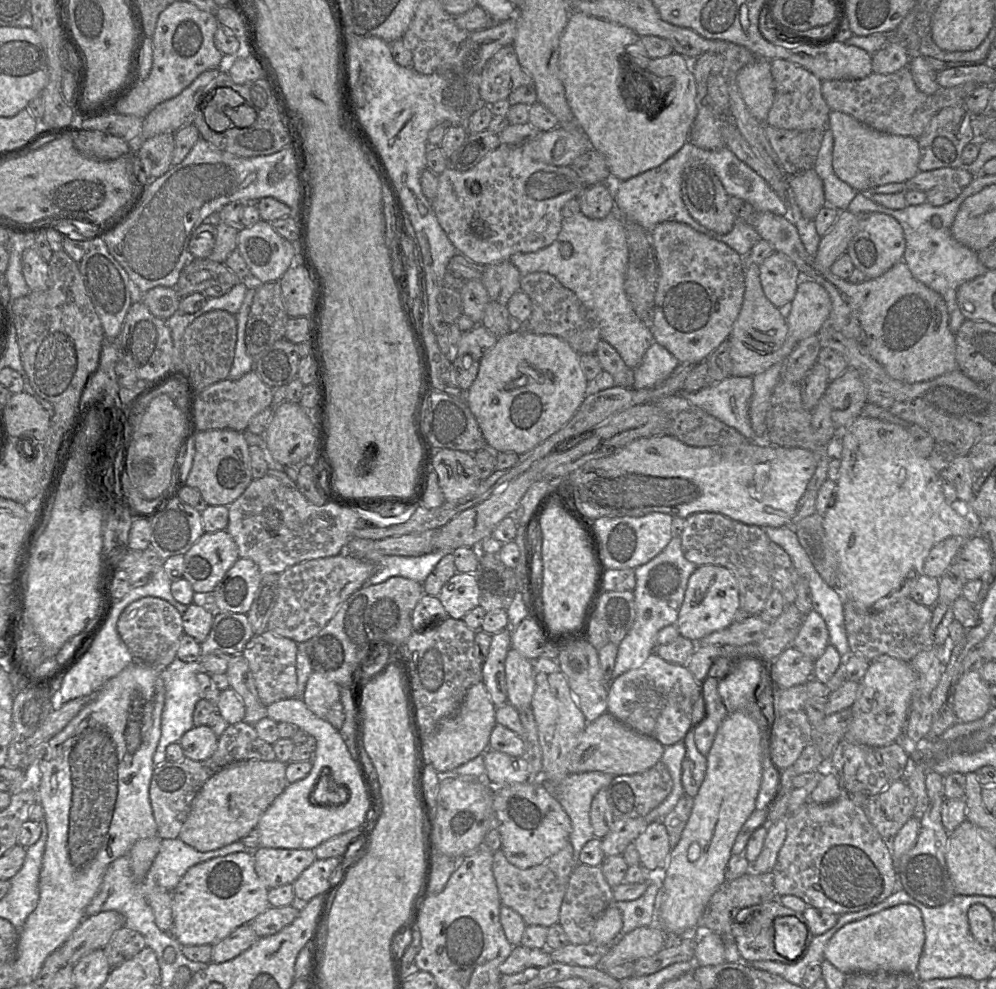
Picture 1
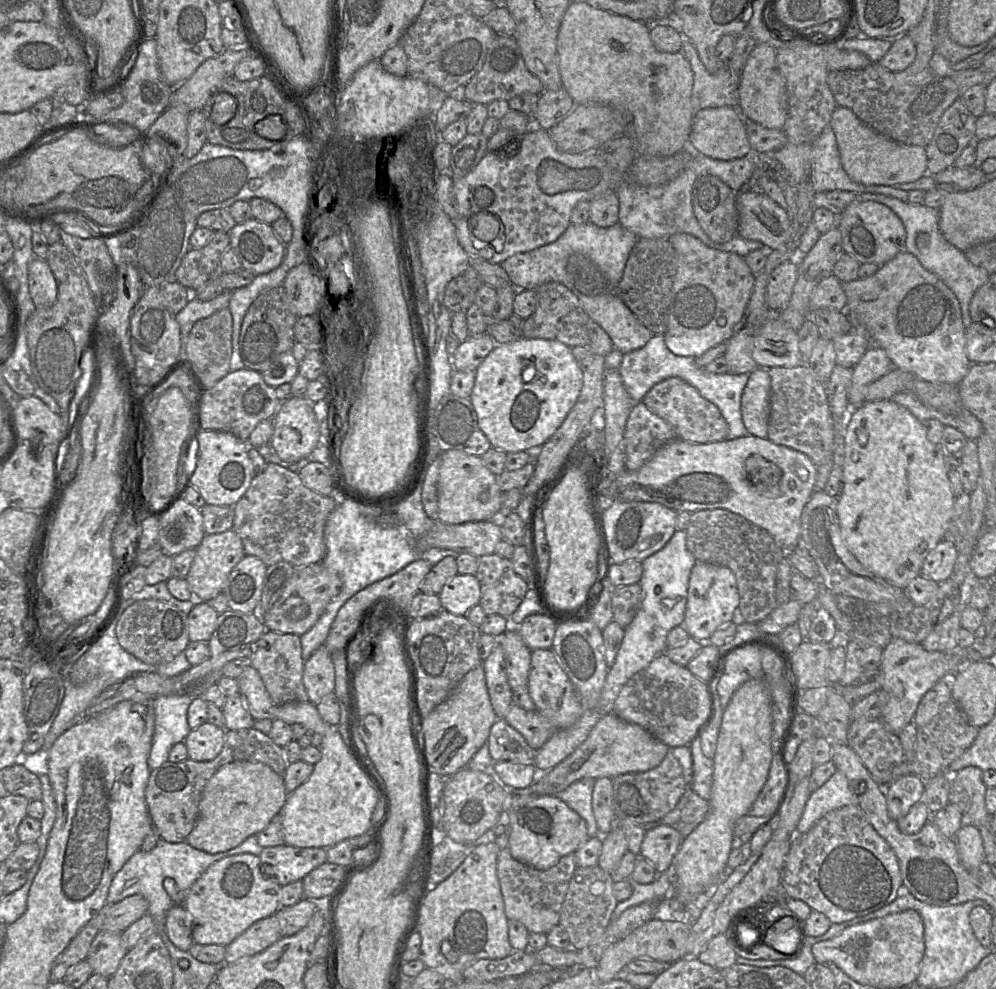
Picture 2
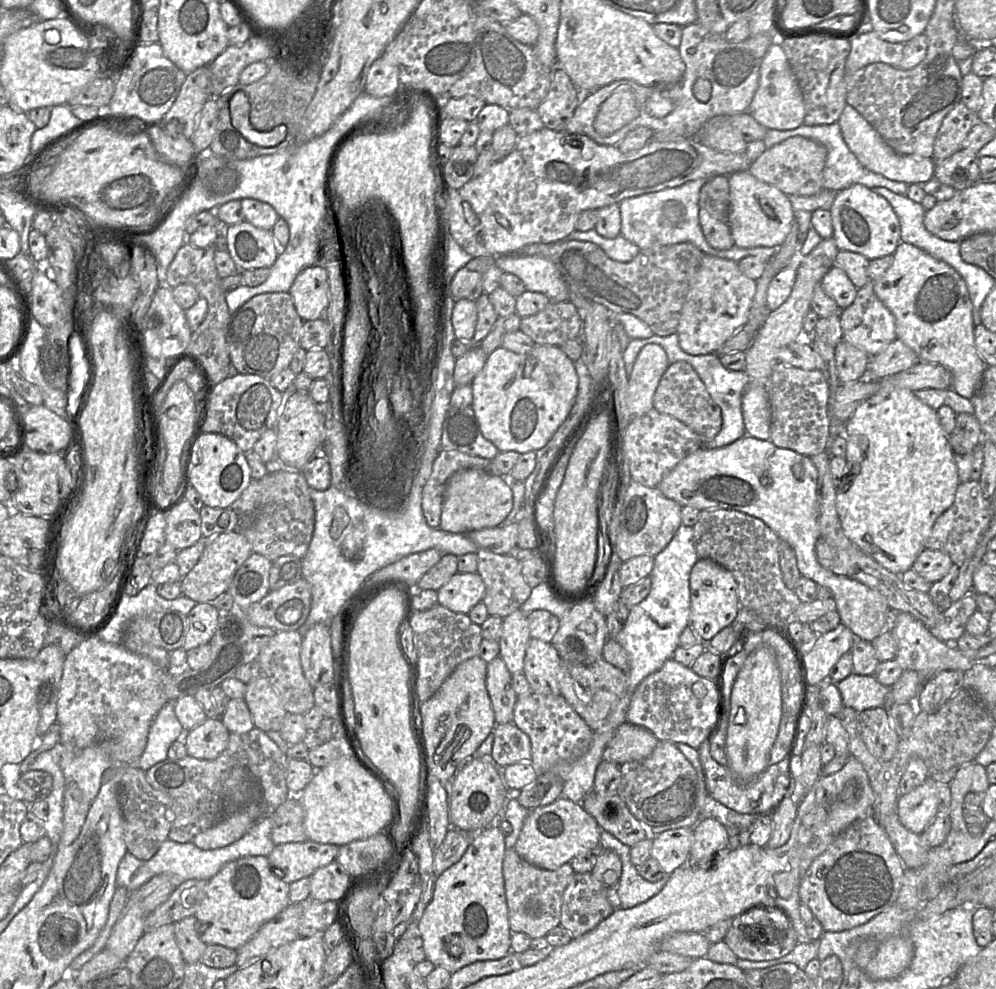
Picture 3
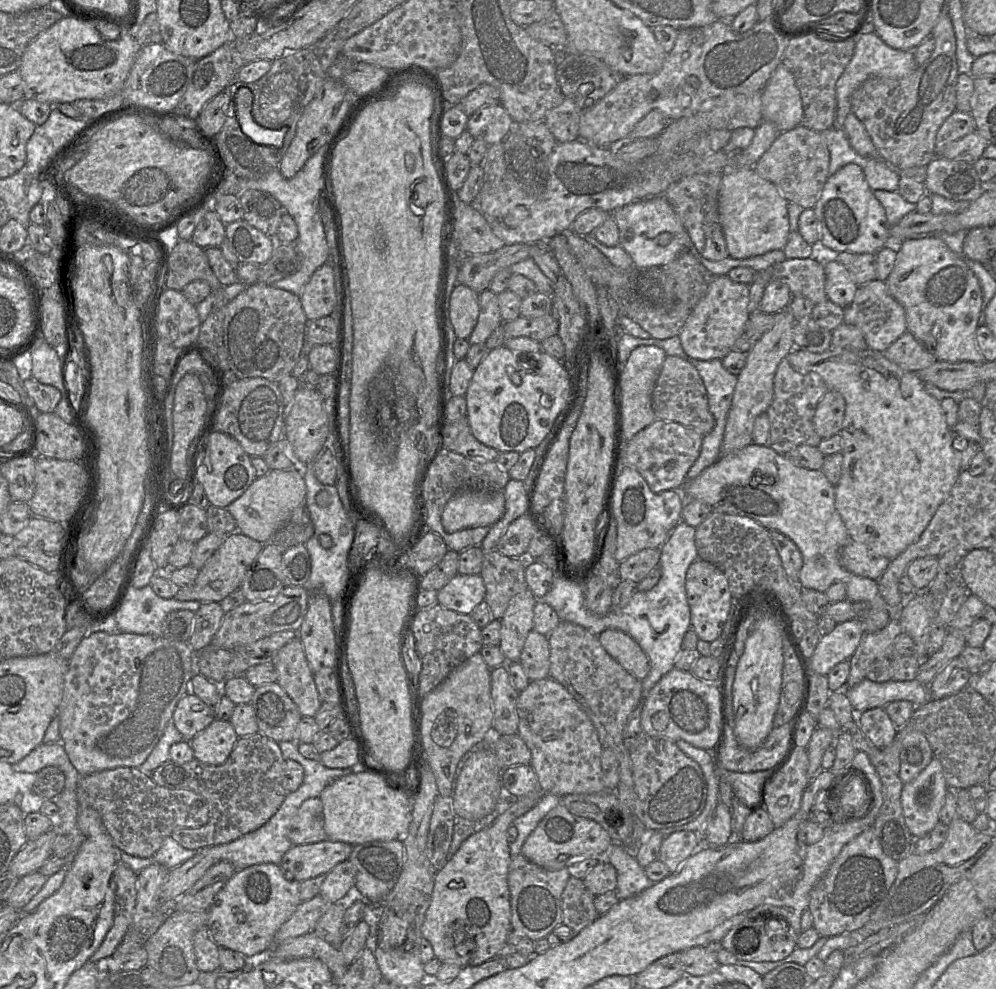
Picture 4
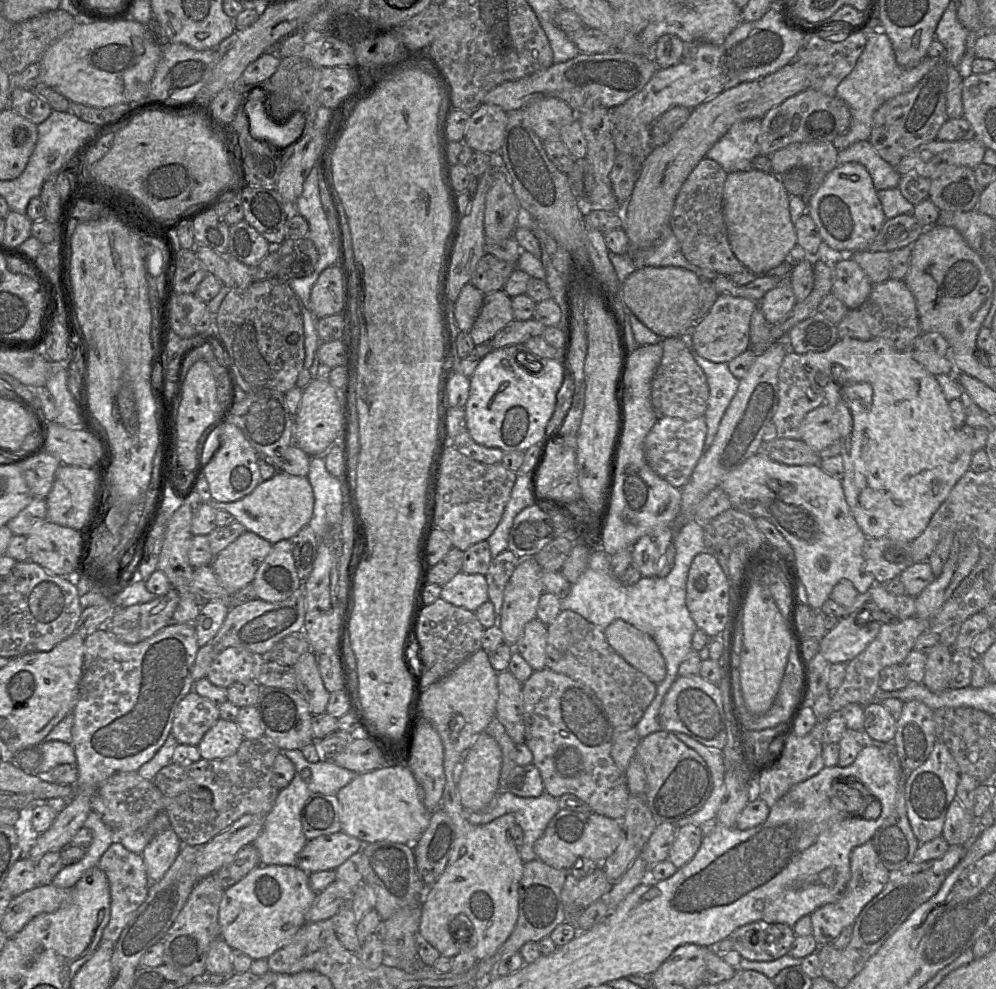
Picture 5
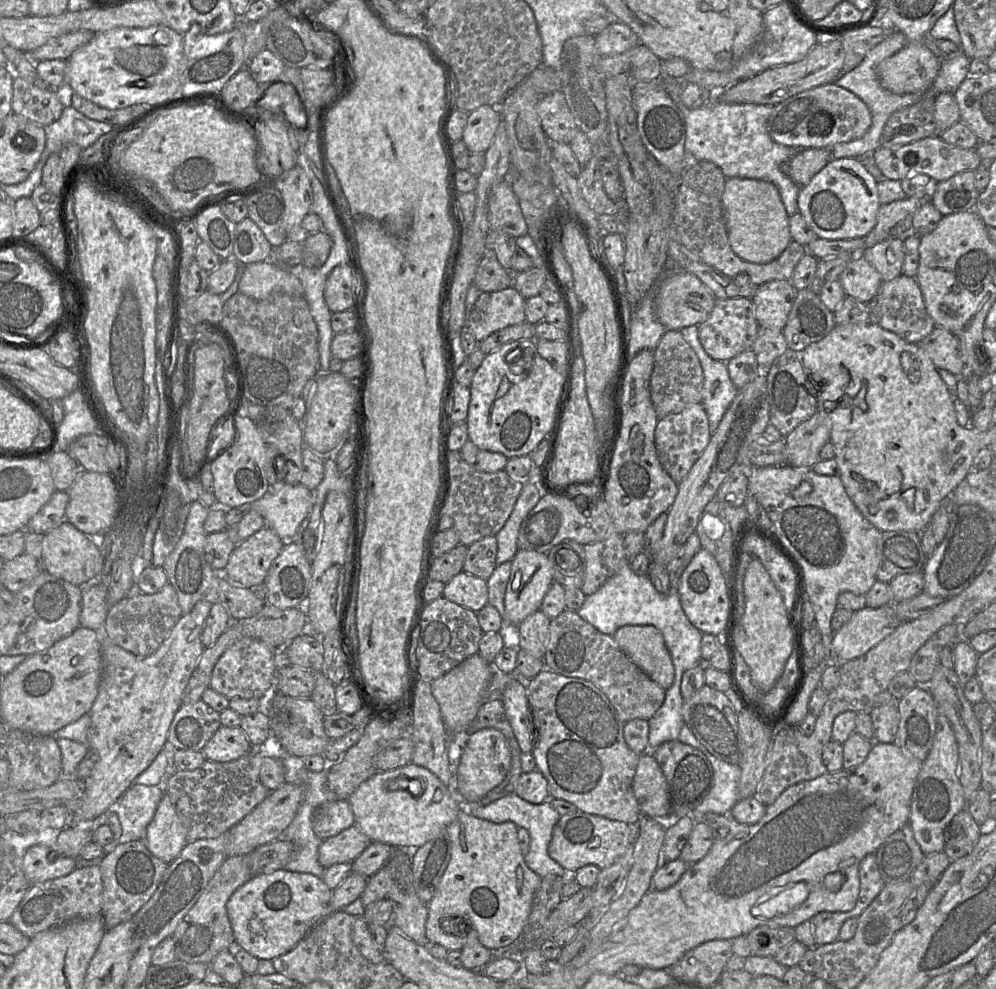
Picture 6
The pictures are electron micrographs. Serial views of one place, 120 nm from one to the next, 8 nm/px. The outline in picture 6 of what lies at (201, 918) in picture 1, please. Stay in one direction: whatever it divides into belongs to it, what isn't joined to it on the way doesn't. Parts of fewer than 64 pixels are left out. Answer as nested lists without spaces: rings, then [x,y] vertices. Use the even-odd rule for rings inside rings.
[[[284,869],[268,874],[254,875],[239,887],[226,904],[235,937],[236,948],[241,948],[258,959],[272,960],[292,950],[320,921],[332,914],[332,893],[322,879],[309,873]]]

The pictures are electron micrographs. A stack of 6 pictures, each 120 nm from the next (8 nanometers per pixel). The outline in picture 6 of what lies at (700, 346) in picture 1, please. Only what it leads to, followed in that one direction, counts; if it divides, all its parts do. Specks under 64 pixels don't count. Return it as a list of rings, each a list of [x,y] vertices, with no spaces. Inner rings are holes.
[[[749,297],[716,299],[709,317],[698,325],[698,329],[701,345],[715,360],[726,363],[743,351],[752,349],[759,331],[752,299]]]

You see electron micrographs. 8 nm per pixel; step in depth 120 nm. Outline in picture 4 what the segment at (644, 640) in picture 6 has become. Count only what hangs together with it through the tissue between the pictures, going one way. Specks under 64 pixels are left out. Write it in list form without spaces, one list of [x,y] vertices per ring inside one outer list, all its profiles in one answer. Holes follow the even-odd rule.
[[[607,629],[598,638],[609,655],[634,677],[642,681],[648,675],[649,659],[629,634],[618,629]]]

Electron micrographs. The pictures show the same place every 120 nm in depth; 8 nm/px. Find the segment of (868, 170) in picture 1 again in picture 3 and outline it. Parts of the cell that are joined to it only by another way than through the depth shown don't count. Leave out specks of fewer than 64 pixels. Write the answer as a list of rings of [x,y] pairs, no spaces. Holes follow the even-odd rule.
[[[846,104],[838,124],[849,149],[859,162],[868,170],[881,174],[891,180],[907,185],[926,183],[934,177],[935,164],[932,158],[915,155],[903,155],[894,151],[875,130],[875,128],[851,105]]]

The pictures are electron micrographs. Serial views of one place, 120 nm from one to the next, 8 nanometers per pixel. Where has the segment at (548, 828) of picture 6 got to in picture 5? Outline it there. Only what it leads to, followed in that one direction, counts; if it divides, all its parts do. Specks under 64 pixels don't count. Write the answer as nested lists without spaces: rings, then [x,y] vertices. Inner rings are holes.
[[[498,783],[498,797],[495,808],[489,813],[467,812],[467,820],[474,825],[486,824],[496,818],[512,813],[515,816],[516,824],[519,825],[524,833],[523,844],[519,847],[519,854],[523,863],[537,859],[534,852],[534,843],[543,835],[549,822],[560,810],[558,798],[544,792],[538,797],[520,797],[507,790],[500,790]]]

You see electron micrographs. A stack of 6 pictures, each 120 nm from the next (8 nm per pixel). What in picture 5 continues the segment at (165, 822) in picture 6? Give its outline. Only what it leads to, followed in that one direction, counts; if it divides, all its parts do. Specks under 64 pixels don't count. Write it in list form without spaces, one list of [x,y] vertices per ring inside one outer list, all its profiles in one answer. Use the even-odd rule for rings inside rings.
[[[169,829],[156,835],[142,853],[150,886],[162,879],[174,863],[183,844],[175,831]]]

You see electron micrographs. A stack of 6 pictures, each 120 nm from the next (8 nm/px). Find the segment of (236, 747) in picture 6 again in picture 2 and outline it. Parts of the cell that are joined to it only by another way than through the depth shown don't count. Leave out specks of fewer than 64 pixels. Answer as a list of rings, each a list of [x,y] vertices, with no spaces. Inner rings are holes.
[[[205,722],[191,730],[184,740],[188,758],[194,761],[211,761],[221,752],[226,730]]]

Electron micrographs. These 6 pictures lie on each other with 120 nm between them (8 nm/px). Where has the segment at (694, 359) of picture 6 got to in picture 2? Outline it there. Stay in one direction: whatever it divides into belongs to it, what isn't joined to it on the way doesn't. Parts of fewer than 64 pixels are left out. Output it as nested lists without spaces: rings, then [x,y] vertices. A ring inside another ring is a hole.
[[[670,377],[655,384],[642,402],[651,412],[669,423],[679,439],[701,444],[727,439],[728,424],[719,409],[679,377]]]

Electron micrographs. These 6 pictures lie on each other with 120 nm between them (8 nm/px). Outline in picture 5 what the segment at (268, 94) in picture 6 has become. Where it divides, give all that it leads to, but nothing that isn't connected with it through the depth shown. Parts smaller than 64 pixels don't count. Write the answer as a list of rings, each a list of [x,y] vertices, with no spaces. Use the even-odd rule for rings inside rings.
[[[255,88],[249,93],[245,110],[250,134],[255,139],[285,148],[301,137],[305,127],[305,116],[302,112],[296,112],[286,122],[277,123],[265,111],[266,98],[267,93],[260,88]]]

